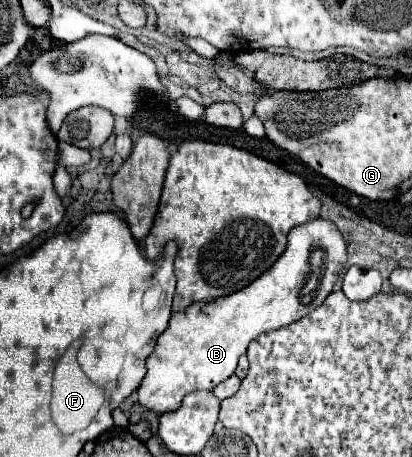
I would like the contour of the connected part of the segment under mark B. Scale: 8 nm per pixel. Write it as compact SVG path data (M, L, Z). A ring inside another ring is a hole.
M318 218L290 230L288 248L282 254L282 258L278 258L278 262L274 262L274 266L270 266L270 270L266 270L266 274L258 278L258 282L252 282L250 286L246 286L246 290L240 290L238 294L216 298L210 302L196 302L182 312L174 312L170 318L168 330L158 338L158 346L146 362L148 372L138 388L140 406L146 410L152 410L154 414L166 414L166 412L178 410L178 406L182 404L182 398L188 392L214 390L214 386L218 386L220 382L224 382L226 378L234 374L238 366L238 358L246 354L246 348L254 338L266 332L278 330L286 324L292 324L308 316L314 308L318 308L324 302L324 298L332 292L336 280L342 276L346 258L348 258L346 242L340 230L332 222ZM316 248L318 248L318 266L312 260Z

